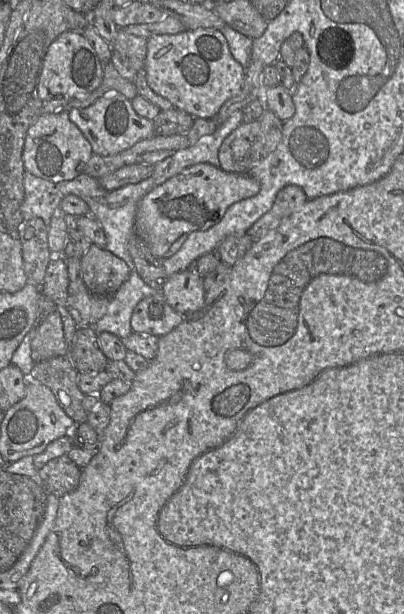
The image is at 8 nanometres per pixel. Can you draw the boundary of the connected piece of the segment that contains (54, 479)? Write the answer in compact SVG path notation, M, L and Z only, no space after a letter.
M64 454L47 462L41 469L38 470L37 480L47 494L54 494L61 497L67 494L78 486L83 468L79 468L68 455Z

